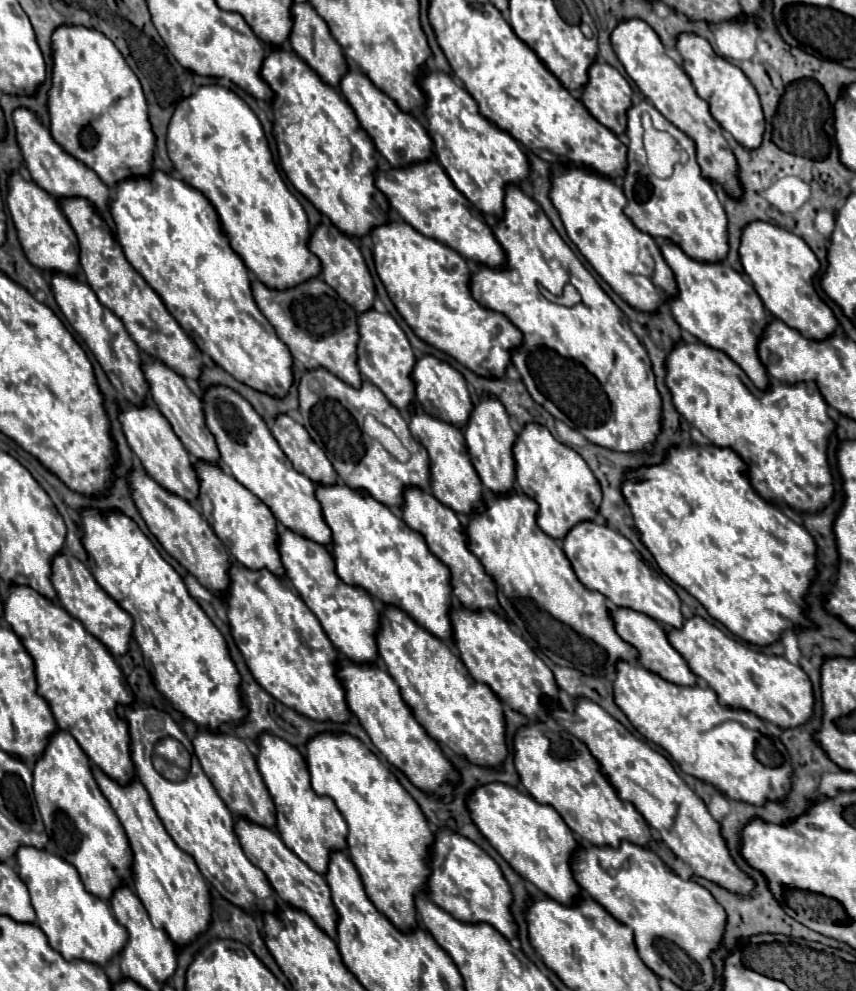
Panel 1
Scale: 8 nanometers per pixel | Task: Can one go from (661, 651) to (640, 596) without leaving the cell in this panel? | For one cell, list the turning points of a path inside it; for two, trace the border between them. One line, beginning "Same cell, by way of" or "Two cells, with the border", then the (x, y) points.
Two cells, with the border (614, 608), (623, 607), (639, 611), (668, 629)

